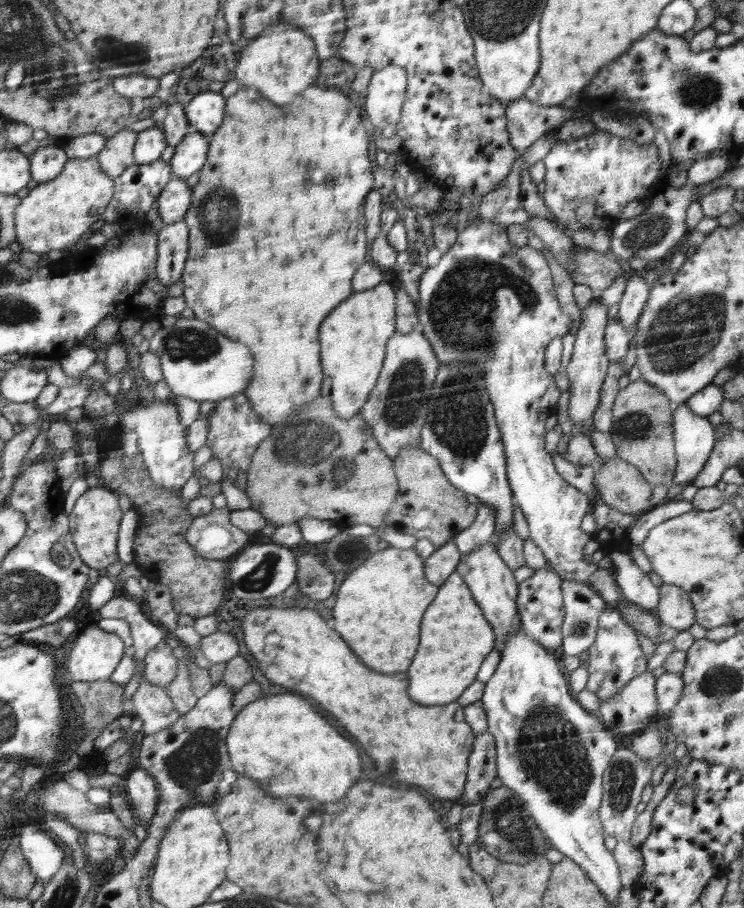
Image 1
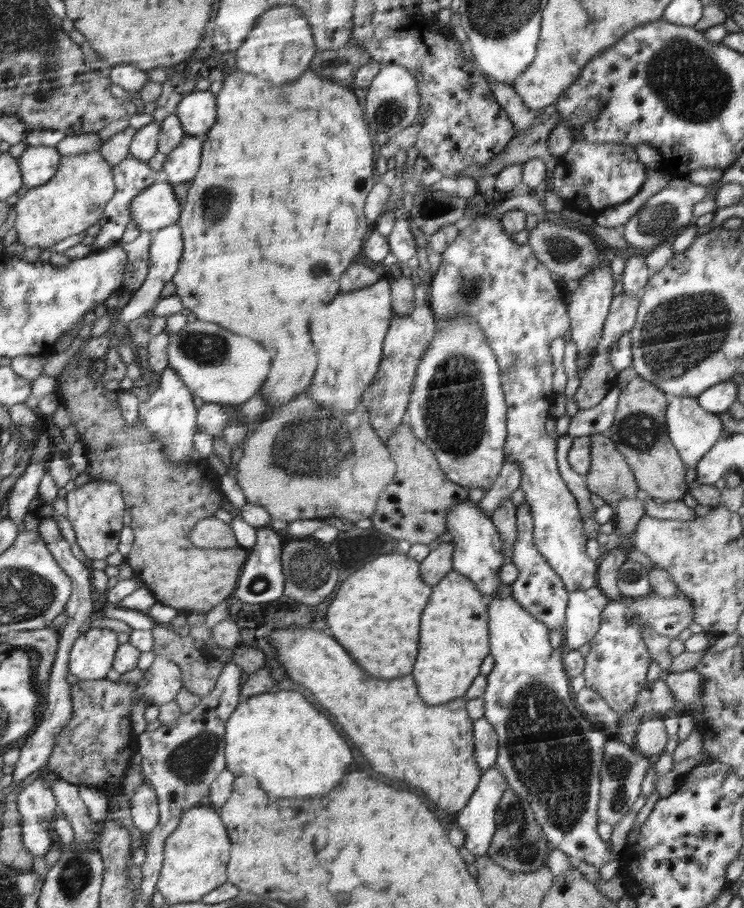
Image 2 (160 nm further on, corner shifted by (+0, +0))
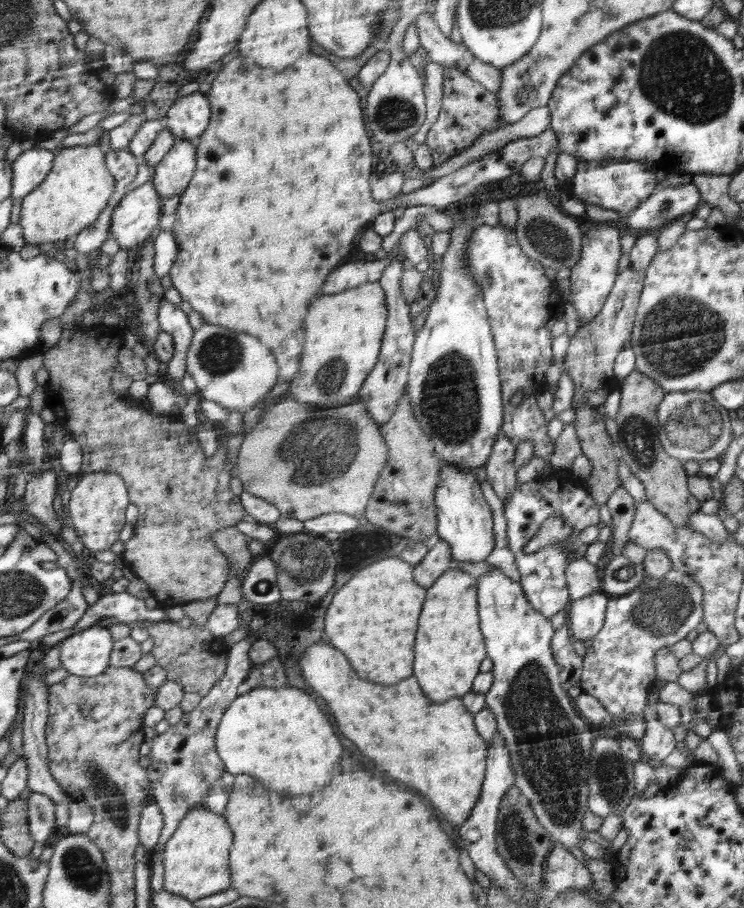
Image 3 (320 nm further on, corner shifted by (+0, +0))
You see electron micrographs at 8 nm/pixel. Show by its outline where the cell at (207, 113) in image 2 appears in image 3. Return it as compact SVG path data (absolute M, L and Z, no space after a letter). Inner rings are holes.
M206 93L178 97L164 117L167 129L176 141L195 139L204 134L212 118L212 105Z

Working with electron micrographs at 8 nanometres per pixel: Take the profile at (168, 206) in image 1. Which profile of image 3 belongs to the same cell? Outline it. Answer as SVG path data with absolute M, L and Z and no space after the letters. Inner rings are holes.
M147 182L128 191L114 207L112 232L120 249L130 249L130 246L144 242L146 234L150 234L160 220L158 206L158 191L152 182Z

